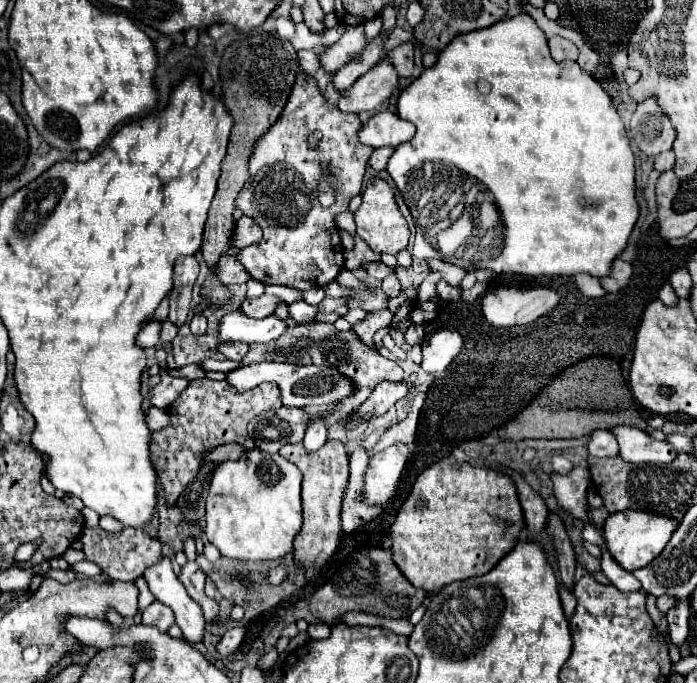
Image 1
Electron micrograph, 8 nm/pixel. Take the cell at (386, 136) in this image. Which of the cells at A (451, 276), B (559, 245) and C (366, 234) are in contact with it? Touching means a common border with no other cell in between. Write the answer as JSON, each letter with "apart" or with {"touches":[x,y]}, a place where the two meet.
{"A":"apart","B":{"touches":[410,122]},"C":"apart"}

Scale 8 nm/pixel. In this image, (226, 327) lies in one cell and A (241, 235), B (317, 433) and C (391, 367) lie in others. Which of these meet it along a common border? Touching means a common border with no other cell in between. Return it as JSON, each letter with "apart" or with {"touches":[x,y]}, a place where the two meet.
{"A":"apart","B":"apart","C":{"touches":[272,341]}}

